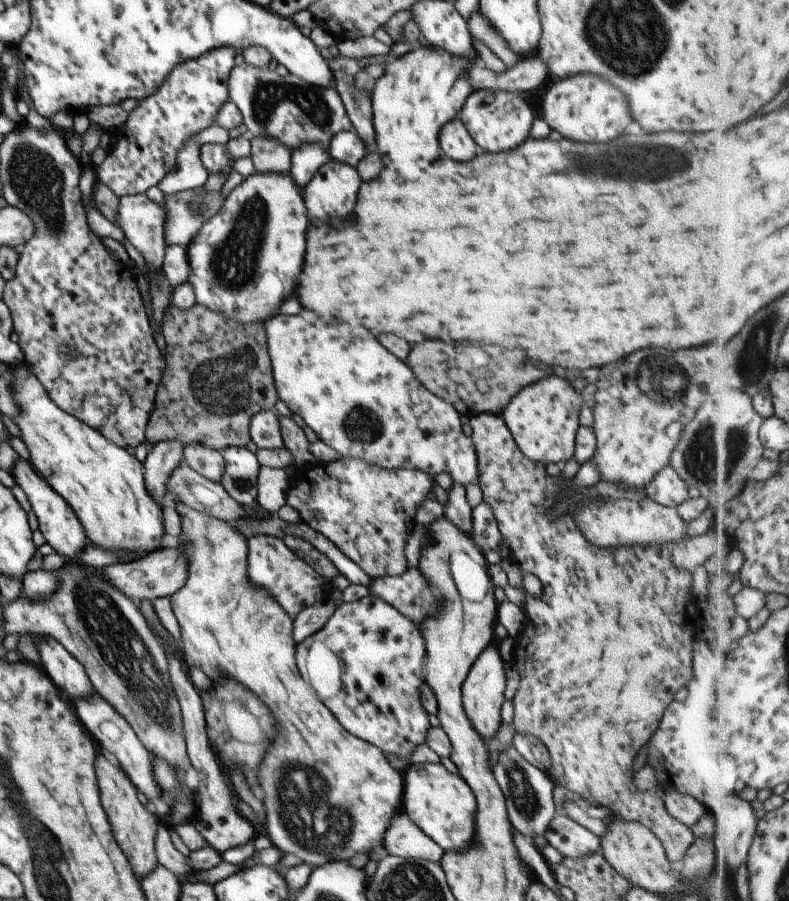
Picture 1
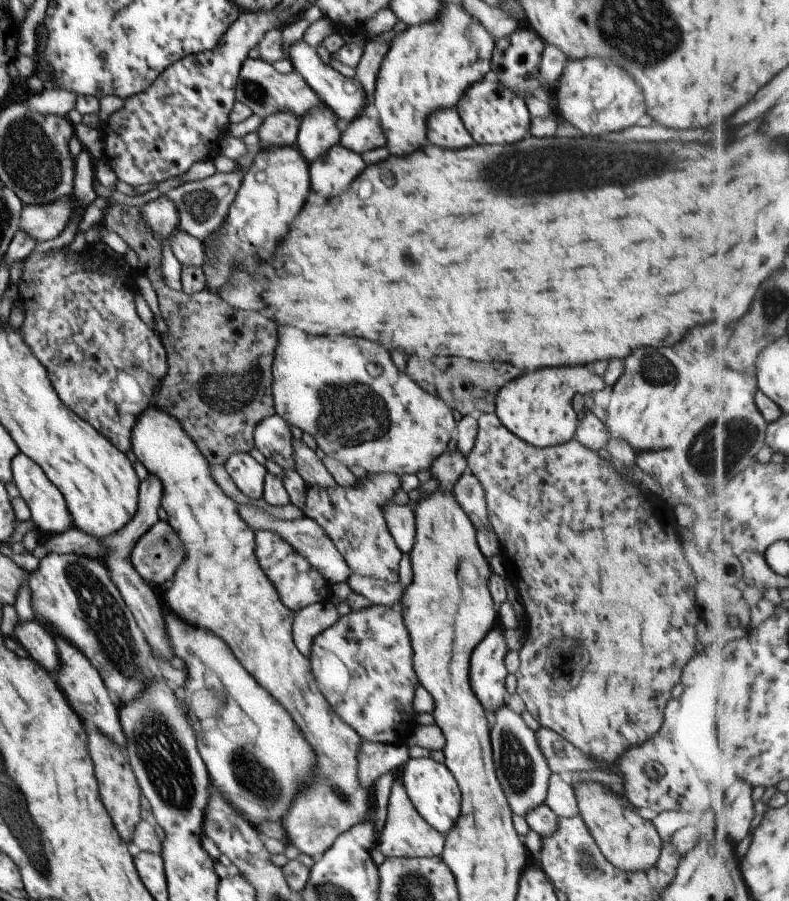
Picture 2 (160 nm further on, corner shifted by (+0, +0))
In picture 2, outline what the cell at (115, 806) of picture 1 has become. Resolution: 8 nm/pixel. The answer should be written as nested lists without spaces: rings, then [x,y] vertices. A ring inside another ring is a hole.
[[[97,729],[88,730],[87,750],[89,750],[89,758],[95,766],[95,778],[97,778],[97,786],[99,786],[99,796],[101,796],[101,804],[105,806],[115,830],[119,832],[119,836],[130,844],[130,836],[133,832],[135,823],[139,818],[139,793],[140,788],[136,783],[135,775],[128,763],[127,755],[113,739],[100,733]]]

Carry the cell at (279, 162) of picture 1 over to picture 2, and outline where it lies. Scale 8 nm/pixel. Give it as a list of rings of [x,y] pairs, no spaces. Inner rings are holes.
[[[288,110],[265,116],[258,126],[260,139],[258,148],[295,146],[299,123],[300,120]]]

